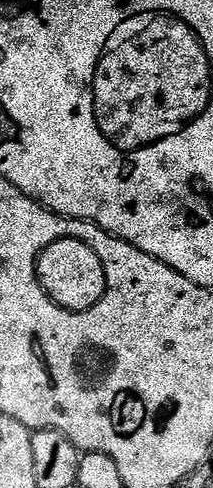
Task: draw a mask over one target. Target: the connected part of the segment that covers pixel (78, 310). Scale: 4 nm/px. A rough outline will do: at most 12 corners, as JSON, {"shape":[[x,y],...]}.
{"shape":[[51,241],[33,259],[45,299],[89,315],[107,285],[99,253]]}

